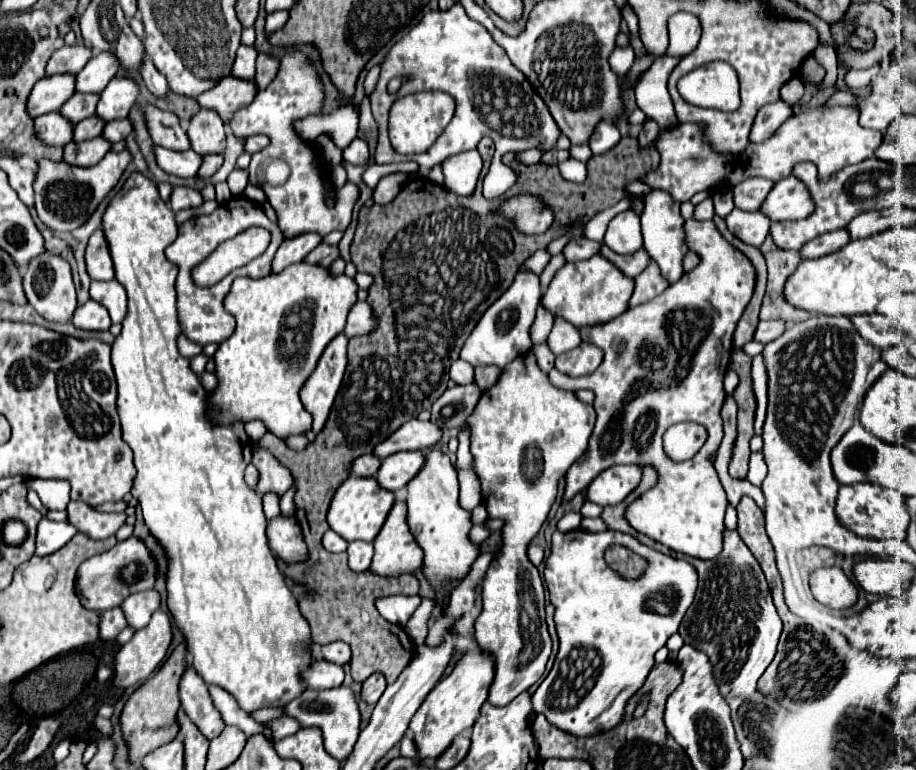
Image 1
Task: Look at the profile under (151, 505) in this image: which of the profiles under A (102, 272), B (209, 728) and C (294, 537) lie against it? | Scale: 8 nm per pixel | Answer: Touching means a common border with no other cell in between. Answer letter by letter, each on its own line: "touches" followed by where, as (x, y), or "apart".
A: touches (109, 251)
B: touches (198, 675)
C: touches (267, 541)

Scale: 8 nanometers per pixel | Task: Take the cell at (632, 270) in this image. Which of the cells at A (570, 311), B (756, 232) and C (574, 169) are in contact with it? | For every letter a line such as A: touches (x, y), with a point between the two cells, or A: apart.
A: touches (616, 266)
B: apart
C: apart

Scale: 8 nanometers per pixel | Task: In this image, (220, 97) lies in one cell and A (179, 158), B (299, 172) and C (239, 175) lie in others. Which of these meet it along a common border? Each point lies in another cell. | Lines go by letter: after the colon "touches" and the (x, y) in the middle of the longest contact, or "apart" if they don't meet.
A: apart
B: touches (244, 107)
C: apart

